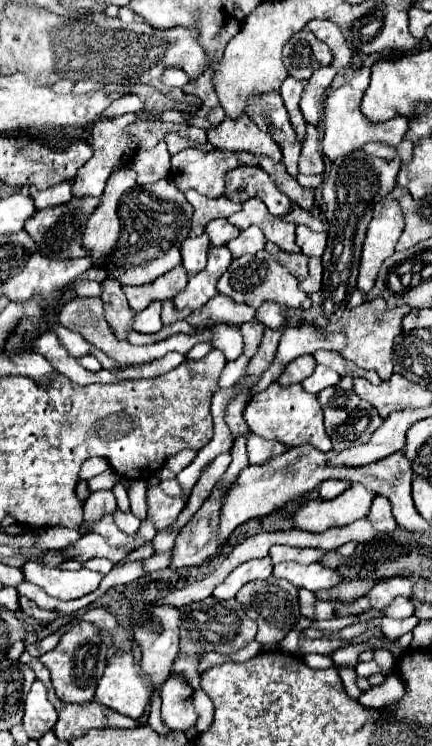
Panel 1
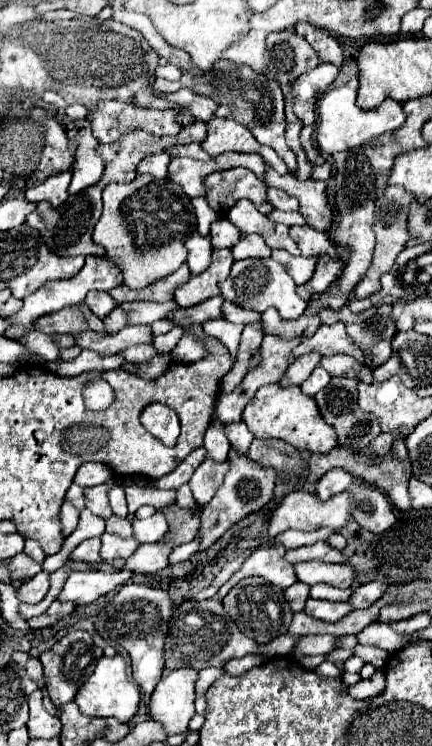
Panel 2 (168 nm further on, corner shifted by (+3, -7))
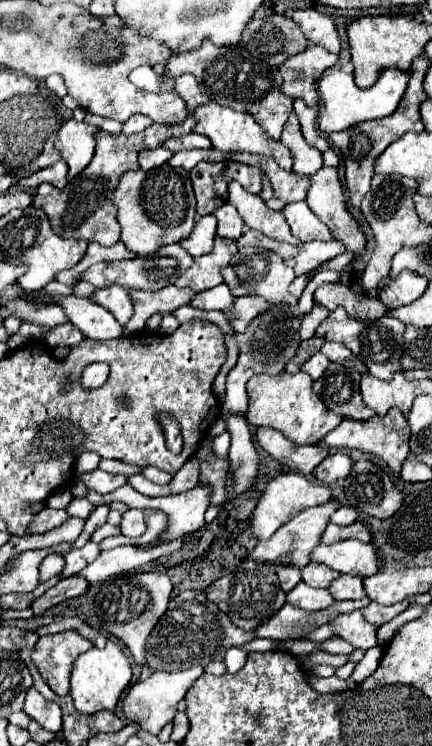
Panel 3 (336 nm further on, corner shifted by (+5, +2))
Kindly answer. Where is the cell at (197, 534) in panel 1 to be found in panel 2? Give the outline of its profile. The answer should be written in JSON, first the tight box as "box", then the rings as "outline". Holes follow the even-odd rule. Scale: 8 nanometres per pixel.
{"box":[196,446,276,552],"outline":[[[232,446],[228,453],[228,459],[230,470],[228,470],[224,482],[220,484],[220,488],[216,490],[212,500],[208,504],[204,504],[202,510],[200,510],[200,528],[198,528],[198,534],[196,534],[200,538],[198,552],[204,552],[206,548],[210,548],[232,524],[240,522],[242,518],[246,518],[252,512],[258,512],[272,498],[276,470],[256,466],[250,458],[240,456]]]}

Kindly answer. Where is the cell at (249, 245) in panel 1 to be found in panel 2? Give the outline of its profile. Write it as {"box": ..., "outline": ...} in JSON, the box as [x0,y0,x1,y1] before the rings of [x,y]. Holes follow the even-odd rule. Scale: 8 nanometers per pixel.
{"box":[232,234,272,260],"outline":[[[260,234],[242,236],[240,242],[232,248],[234,260],[244,260],[244,258],[268,258],[270,252],[272,252],[272,250],[266,246],[266,242],[262,240]]]}

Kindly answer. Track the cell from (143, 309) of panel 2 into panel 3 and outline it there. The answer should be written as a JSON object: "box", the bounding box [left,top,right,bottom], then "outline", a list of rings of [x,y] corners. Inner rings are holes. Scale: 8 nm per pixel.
{"box":[90,285,132,327],"outline":[[[112,285],[106,289],[98,289],[90,295],[90,301],[102,305],[104,309],[108,309],[110,313],[114,313],[116,321],[124,327],[130,317],[132,317],[132,301],[128,297],[128,291],[120,285]]]}

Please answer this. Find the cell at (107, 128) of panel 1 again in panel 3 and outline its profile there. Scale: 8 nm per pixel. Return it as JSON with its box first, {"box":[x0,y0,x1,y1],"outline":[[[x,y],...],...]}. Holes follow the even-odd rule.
{"box":[54,119,98,179],"outline":[[[74,119],[64,121],[58,131],[54,147],[60,151],[62,159],[68,163],[68,179],[74,179],[94,157],[94,133],[98,129],[88,123],[78,123]]]}

